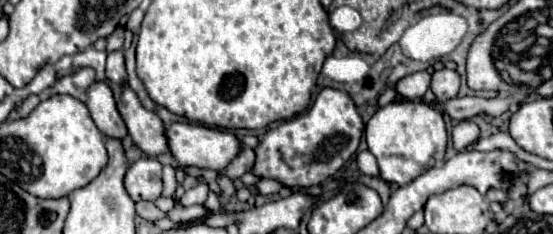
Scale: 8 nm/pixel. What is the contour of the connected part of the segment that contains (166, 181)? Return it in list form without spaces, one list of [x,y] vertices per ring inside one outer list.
[[[164,166],[162,171],[163,191],[162,197],[173,197],[178,186],[175,169]]]

